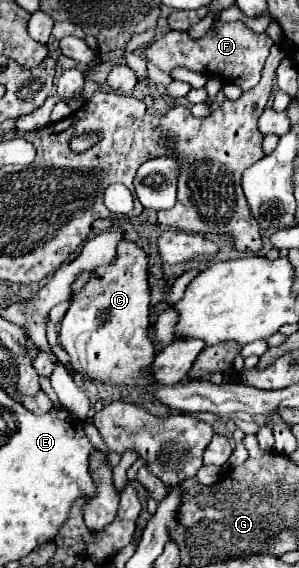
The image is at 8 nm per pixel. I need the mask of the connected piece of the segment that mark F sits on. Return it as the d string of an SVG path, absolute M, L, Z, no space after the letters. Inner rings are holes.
M217 21L199 39L189 37L187 31L165 31L157 35L157 39L147 45L145 59L165 73L171 73L177 67L185 67L189 71L219 77L223 83L233 83L243 91L247 91L259 83L261 69L271 47L273 47L273 39L267 33L259 35L251 31L243 21L235 21L235 23Z

